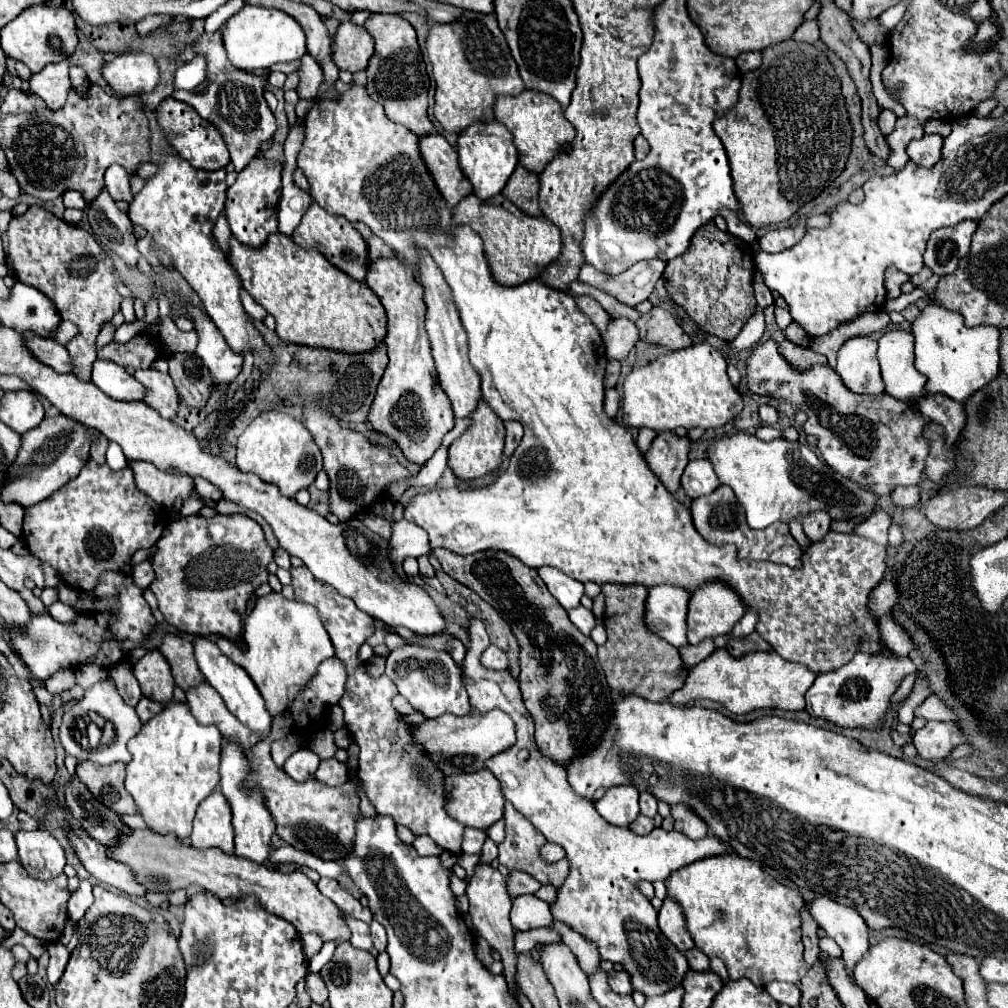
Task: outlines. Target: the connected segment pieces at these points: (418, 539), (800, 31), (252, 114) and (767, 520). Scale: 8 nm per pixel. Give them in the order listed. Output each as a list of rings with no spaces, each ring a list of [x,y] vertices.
[[[400,520],[400,522],[392,524],[392,538],[388,540],[388,558],[394,566],[394,572],[402,580],[408,580],[408,576],[402,570],[404,558],[408,558],[408,556],[418,558],[428,552],[430,552],[428,536],[420,526],[410,524],[408,520]]]
[[[806,20],[802,22],[796,32],[794,32],[794,40],[802,40],[802,42],[818,42],[818,26],[816,20]]]
[[[218,30],[216,34],[202,34],[198,46],[198,54],[204,54],[208,58],[208,88],[202,94],[190,94],[186,90],[176,90],[172,96],[176,100],[182,100],[186,104],[192,104],[192,108],[208,122],[214,124],[214,128],[222,134],[230,160],[234,164],[234,170],[240,172],[258,152],[260,142],[272,138],[276,132],[276,120],[272,110],[268,108],[264,100],[264,84],[266,78],[252,76],[248,72],[242,72],[226,60],[226,50],[222,46],[222,32]]]
[[[738,432],[712,442],[706,450],[706,460],[712,464],[718,480],[736,492],[746,508],[748,526],[754,530],[762,530],[776,520],[788,522],[792,518],[804,518],[810,510],[826,510],[832,518],[842,520],[878,510],[878,496],[838,476],[800,442],[788,442],[784,438],[764,442],[754,434]]]

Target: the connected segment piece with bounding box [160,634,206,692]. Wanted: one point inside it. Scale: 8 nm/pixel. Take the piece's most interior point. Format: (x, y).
(178, 651)

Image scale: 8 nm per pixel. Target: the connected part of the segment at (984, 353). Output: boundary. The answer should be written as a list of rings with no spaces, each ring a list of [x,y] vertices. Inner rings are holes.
[[[928,302],[912,322],[912,334],[916,338],[916,368],[928,378],[924,396],[946,394],[956,402],[964,402],[1000,372],[1000,330],[994,326],[966,328],[958,312]]]

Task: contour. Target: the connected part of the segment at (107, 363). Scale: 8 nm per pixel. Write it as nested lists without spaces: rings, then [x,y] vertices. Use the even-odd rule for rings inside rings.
[[[96,358],[92,364],[92,384],[96,384],[104,394],[118,400],[142,400],[142,384],[130,376],[122,366],[106,358]]]

